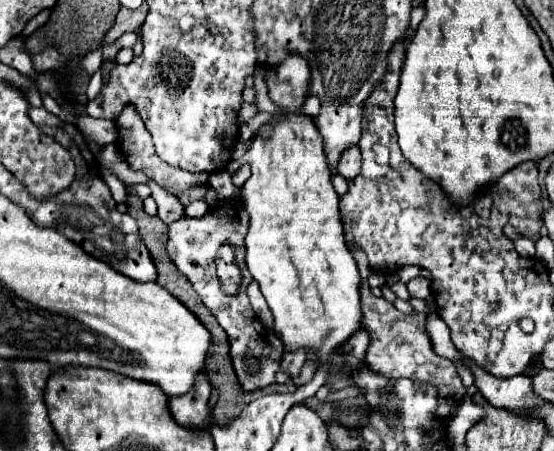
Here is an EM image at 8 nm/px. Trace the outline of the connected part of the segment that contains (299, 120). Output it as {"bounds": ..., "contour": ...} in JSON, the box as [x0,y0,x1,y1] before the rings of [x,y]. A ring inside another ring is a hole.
{"bounds":[242,55,360,367],"contour":[[[290,55],[280,67],[276,67],[276,71],[272,69],[272,79],[268,79],[268,97],[286,111],[286,117],[272,119],[270,125],[262,127],[244,155],[252,167],[252,175],[242,187],[244,207],[250,213],[246,263],[252,277],[258,281],[264,299],[268,301],[268,307],[274,315],[274,331],[284,341],[284,347],[288,351],[316,351],[320,361],[330,359],[330,367],[338,367],[342,365],[344,357],[340,353],[340,345],[360,329],[360,275],[344,241],[338,207],[340,199],[330,181],[332,177],[322,149],[322,137],[310,117],[296,113],[306,99],[308,83],[308,63],[298,55]]]}

